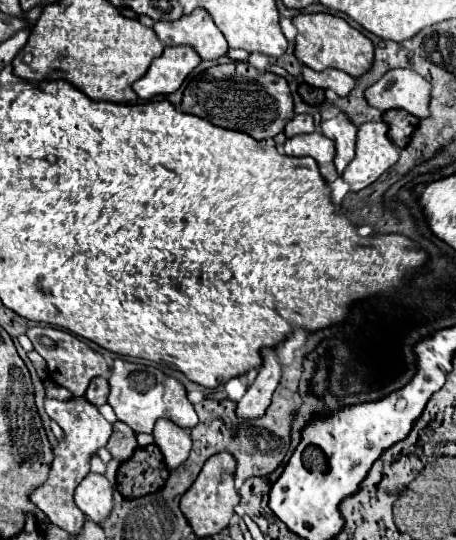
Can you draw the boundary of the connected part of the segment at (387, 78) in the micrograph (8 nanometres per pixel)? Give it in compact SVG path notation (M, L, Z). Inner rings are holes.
M391 69L365 91L367 103L379 111L405 109L411 115L429 117L431 83L413 69Z

